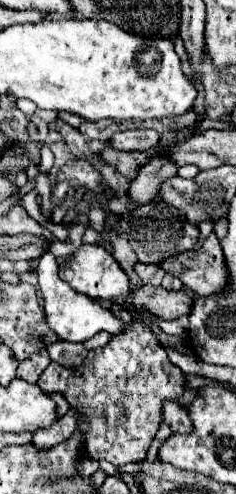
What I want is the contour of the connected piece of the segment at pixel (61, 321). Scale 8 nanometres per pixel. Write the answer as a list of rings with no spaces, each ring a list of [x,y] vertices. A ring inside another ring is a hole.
[[[48,250],[40,260],[38,260],[38,280],[40,280],[40,290],[42,290],[42,298],[44,298],[44,312],[46,312],[46,320],[48,326],[62,338],[68,342],[84,342],[86,338],[94,336],[96,332],[108,332],[110,336],[118,336],[126,322],[120,320],[118,316],[114,316],[110,310],[102,308],[96,300],[78,294],[76,290],[72,290],[66,282],[62,282],[58,278],[58,264],[54,254]]]

